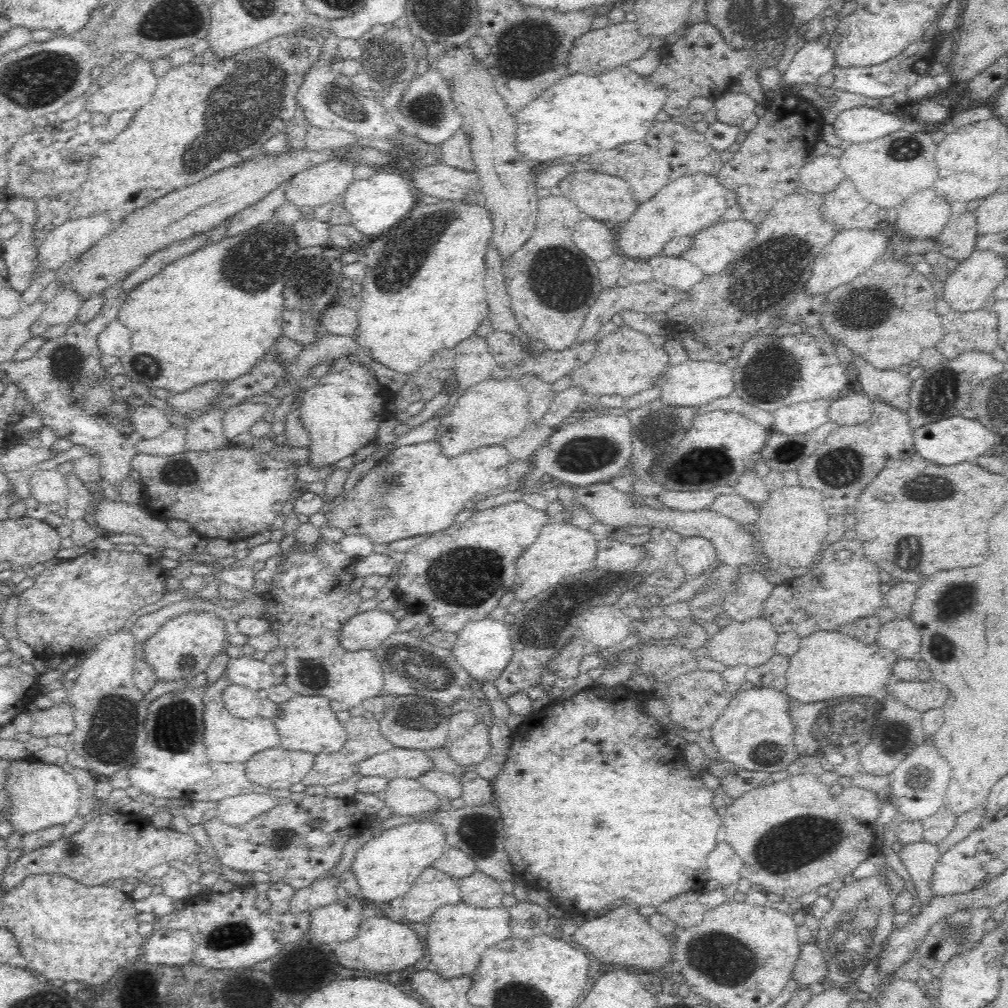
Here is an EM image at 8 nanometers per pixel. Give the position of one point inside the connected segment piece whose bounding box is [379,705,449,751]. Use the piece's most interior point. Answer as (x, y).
(401, 737)

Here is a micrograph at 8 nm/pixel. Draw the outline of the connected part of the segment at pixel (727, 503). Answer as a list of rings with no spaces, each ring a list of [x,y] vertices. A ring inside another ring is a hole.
[[[736,492],[718,494],[716,500],[708,508],[738,521],[741,525],[755,524],[759,519],[758,514],[760,514],[756,503],[750,503],[748,499],[738,495]]]

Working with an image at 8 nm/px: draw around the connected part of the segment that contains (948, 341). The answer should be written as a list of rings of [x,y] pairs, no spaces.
[[[994,309],[954,311],[941,316],[945,336],[937,345],[944,358],[957,357],[966,350],[992,352],[998,348],[998,315]]]

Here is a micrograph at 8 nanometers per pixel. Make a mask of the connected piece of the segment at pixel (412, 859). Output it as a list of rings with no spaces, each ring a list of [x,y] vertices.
[[[429,815],[422,817],[422,821],[383,831],[381,835],[362,845],[355,854],[350,869],[359,884],[358,894],[366,905],[376,907],[386,902],[390,904],[392,899],[404,896],[422,871],[436,862],[449,847],[444,826]]]

